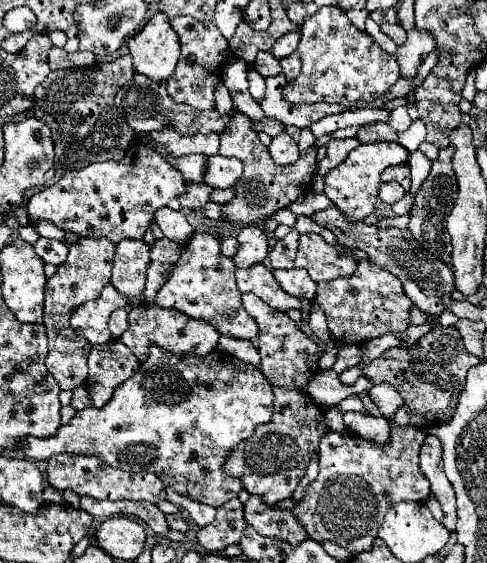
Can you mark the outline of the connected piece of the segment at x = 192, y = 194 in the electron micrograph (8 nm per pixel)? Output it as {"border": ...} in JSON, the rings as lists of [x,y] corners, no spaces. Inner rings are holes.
{"border":[[[188,182],[186,192],[182,196],[178,196],[178,200],[180,200],[182,206],[188,206],[188,208],[194,206],[198,210],[198,208],[202,208],[202,206],[206,206],[210,202],[210,192],[212,192],[212,188],[206,186],[206,184]]]}

